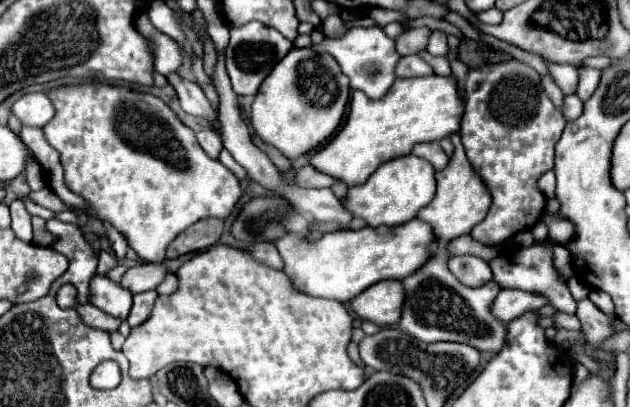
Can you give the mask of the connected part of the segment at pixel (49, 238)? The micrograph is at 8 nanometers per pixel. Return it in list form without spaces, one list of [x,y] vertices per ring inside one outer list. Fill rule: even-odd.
[[[38,216],[32,218],[32,228],[34,228],[34,244],[36,246],[50,246],[54,242],[54,236],[46,230],[46,222]]]

